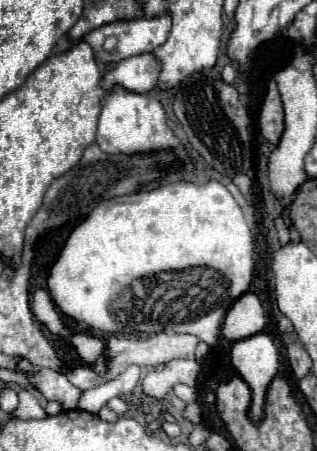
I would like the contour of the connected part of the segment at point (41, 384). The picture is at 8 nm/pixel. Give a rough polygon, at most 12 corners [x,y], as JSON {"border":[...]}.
{"border":[[19,361],[19,369],[47,401],[75,409],[83,391],[63,373]]}

